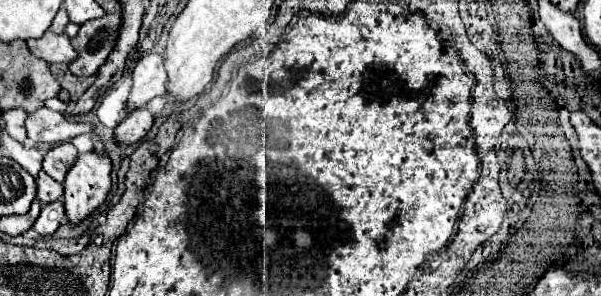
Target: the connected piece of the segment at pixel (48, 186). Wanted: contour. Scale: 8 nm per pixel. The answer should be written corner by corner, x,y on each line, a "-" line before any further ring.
40,171
36,183
38,183
38,193
36,193
36,197
38,197
42,203
50,203
50,201
62,199
62,191
64,191
62,183
54,181
50,175
46,175
46,171

